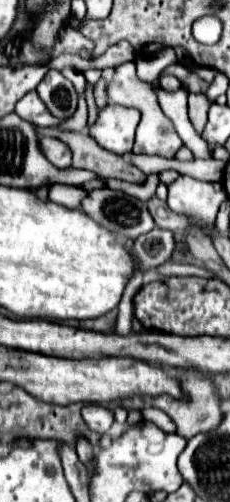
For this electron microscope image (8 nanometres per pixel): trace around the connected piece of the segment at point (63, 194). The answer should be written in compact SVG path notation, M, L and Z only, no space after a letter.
M55 184L49 188L49 200L57 202L61 206L69 206L69 208L79 208L79 202L85 198L85 190L77 188L77 186L61 186Z

